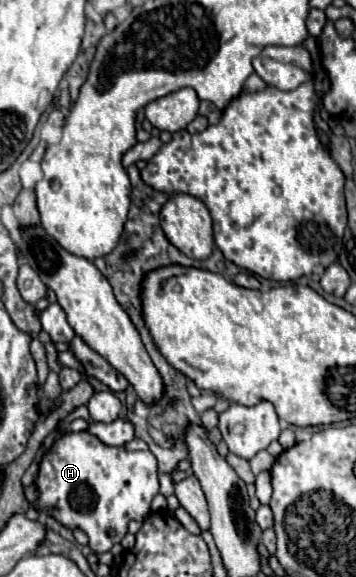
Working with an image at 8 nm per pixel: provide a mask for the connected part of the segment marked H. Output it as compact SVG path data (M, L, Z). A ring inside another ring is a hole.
M64 432L54 446L48 450L48 454L40 462L40 472L36 476L36 490L38 498L32 502L32 506L38 512L50 514L54 520L58 520L68 530L80 528L88 536L88 546L92 552L108 552L112 544L120 542L124 534L128 532L130 520L146 520L150 514L150 504L154 496L158 494L158 464L156 456L148 450L126 450L126 448L112 448L102 444L98 438L94 438L88 432ZM114 530L116 534L110 536L108 532Z

